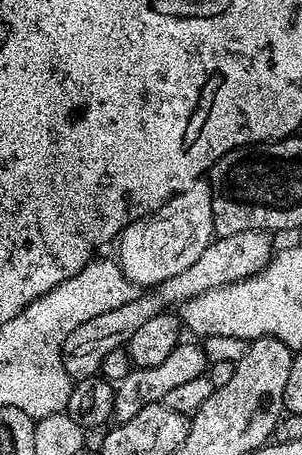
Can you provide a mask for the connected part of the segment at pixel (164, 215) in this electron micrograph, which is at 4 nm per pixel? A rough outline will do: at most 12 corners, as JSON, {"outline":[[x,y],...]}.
{"outline":[[194,182],[122,229],[116,261],[157,288],[215,237],[212,192]]}

